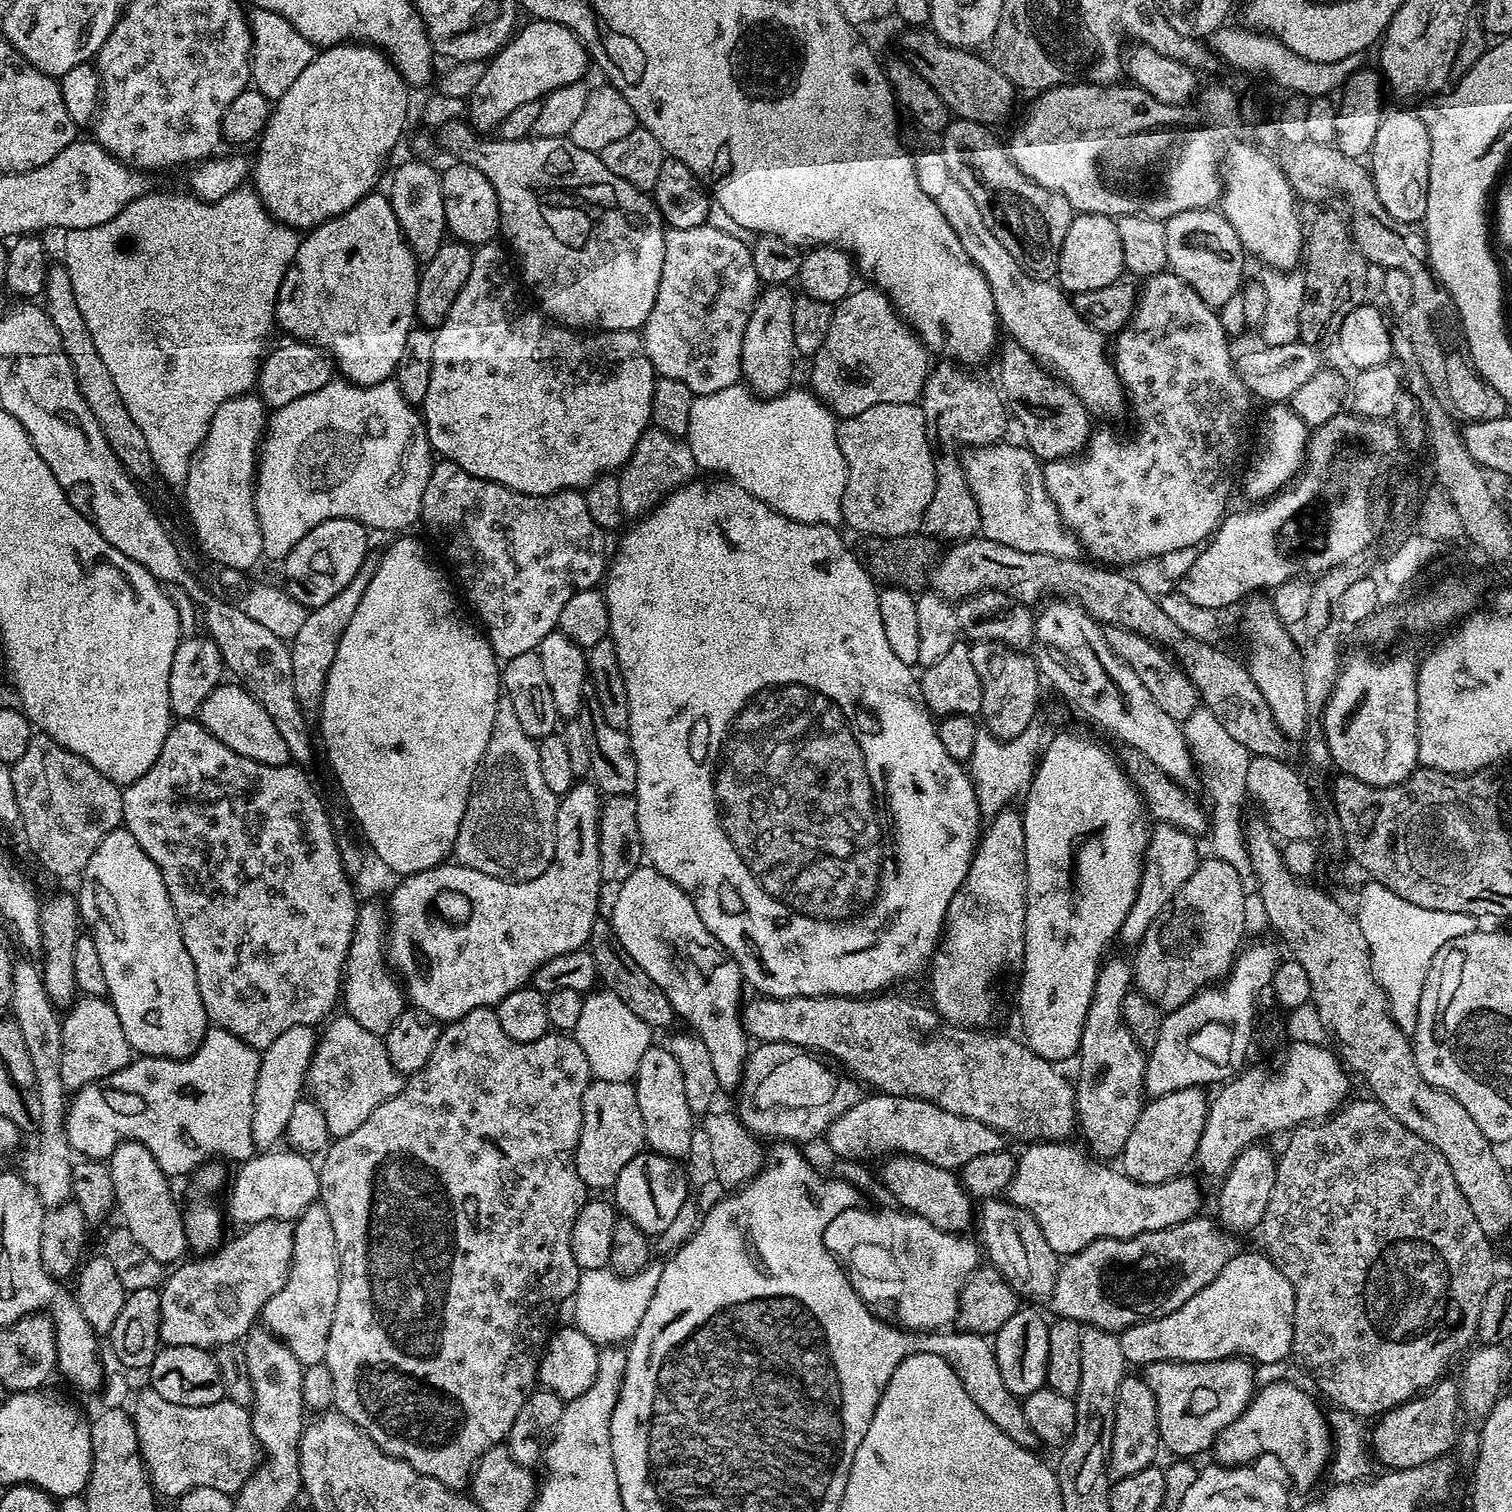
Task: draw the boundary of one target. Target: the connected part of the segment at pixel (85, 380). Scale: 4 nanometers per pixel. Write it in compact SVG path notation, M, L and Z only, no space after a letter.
M49 267L42 293L42 307L50 322L54 322L54 330L58 330L62 338L62 346L74 366L78 390L82 390L86 406L90 406L90 412L94 414L94 418L98 418L98 426L102 426L102 434L106 434L114 454L137 481L145 482L151 476L155 477L157 471L150 446L146 444L142 430L138 430L138 422L130 418L130 410L126 410L126 402L122 402L122 394L118 394L118 386L114 386L114 378L110 378L110 370L106 370L106 362L102 362L102 354L98 354L94 338L90 338L90 330L86 330L86 318L82 318L82 310L78 310L78 302L74 302L74 286L70 286L67 268Z

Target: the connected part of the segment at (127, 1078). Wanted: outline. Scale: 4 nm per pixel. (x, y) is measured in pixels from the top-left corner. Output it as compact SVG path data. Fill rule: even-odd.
M215 1026L209 1027L208 1032L202 1038L200 1049L193 1056L185 1056L183 1058L140 1056L131 1060L122 1070L118 1070L101 1080L92 1080L86 1086L75 1089L74 1095L68 1102L68 1112L64 1116L66 1138L70 1142L73 1153L90 1160L103 1161L107 1161L108 1157L114 1154L114 1150L123 1140L137 1140L139 1144L146 1146L146 1150L150 1150L150 1154L154 1154L158 1166L162 1166L162 1170L170 1178L184 1176L187 1172L188 1175L195 1173L200 1165L209 1163L213 1158L223 1158L225 1161L236 1160L235 1162L249 1160L255 1149L254 1138L251 1137L251 1122L254 1117L255 1083L258 1082L260 1060L261 1053L246 1042L242 1042L242 1038L238 1038L230 1030Z

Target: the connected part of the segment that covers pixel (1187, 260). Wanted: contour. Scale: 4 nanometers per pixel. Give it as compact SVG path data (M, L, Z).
M1215 207L1182 210L1164 221L1168 268L1186 282L1211 308L1219 310L1230 298L1241 295L1245 283L1246 253L1234 226Z

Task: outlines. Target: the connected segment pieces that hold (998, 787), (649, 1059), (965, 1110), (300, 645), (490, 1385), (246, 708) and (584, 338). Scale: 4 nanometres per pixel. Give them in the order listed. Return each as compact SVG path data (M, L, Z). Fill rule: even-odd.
M980 730L974 738L974 754L966 761L966 768L976 785L976 801L980 807L981 819L991 821L1001 810L1009 807L1010 802L1019 801L1028 795L1032 774L1038 763L1034 733L1035 731L1029 730L1018 734L1018 738L1013 740L999 740L986 730Z
M651 1046L642 1055L634 1077L638 1098L638 1111L644 1123L644 1142L651 1151L683 1161L683 1156L692 1148L692 1120L694 1113L686 1102L686 1085L682 1082L682 1069L670 1054L667 1046Z
M876 994L871 998L857 998L855 996L795 996L794 998L786 998L778 1000L775 998L755 998L743 1005L742 1019L744 1022L744 1030L748 1033L753 1041L761 1044L769 1044L770 1042L786 1042L793 1044L799 1048L806 1048L813 1054L823 1054L825 1057L833 1056L840 1064L845 1064L847 1071L861 1085L867 1086L869 1089L875 1090L877 1093L886 1096L913 1096L919 1100L930 1102L934 1106L938 1106L942 1110L946 1110L950 1114L958 1114L965 1116L971 1120L982 1122L986 1126L990 1126L995 1132L1003 1134L1005 1137L1017 1136L1023 1142L1039 1142L1041 1140L1058 1140L1067 1141L1068 1136L1077 1127L1076 1118L1076 1089L1071 1079L1067 1080L1062 1073L1059 1072L1057 1065L1051 1060L1042 1058L1038 1054L1034 1054L1031 1048L1023 1039L1015 1040L1012 1036L999 1036L996 1032L984 1032L988 1030L977 1030L974 1028L962 1028L958 1024L949 1024L940 1019L940 1015L936 1013L935 1008L927 1003L915 1004L912 1000L907 1000L904 996L888 996L892 994Z
M375 559L365 560L358 574L350 578L346 590L338 590L338 594L334 594L330 602L309 611L306 622L302 622L298 634L290 641L294 666L294 694L298 694L298 702L305 713L319 713L328 671L334 662L334 654L338 654L338 642L342 642L342 634L346 634L346 626L350 626L350 618L354 618L354 610L358 610L358 602L362 602L362 594L366 594L366 586L370 586L370 578L374 578L376 566Z
M495 1007L470 1010L470 1014L443 1025L438 1042L434 1046L434 1054L430 1054L430 1062L426 1062L426 1066L422 1066L422 1070L418 1070L413 1076L405 1079L403 1090L396 1096L391 1096L386 1102L382 1102L382 1106L378 1106L378 1110L374 1110L374 1114L370 1114L370 1118L366 1118L366 1122L362 1122L362 1126L358 1126L358 1130L353 1130L352 1133L345 1136L335 1137L323 1153L322 1159L324 1161L319 1161L320 1194L318 1200L319 1203L323 1204L326 1214L330 1214L330 1226L334 1226L334 1242L340 1255L338 1306L334 1310L334 1322L330 1326L330 1338L326 1342L326 1354L323 1362L330 1370L332 1378L332 1404L335 1411L342 1413L346 1418L350 1418L350 1422L354 1422L354 1426L362 1429L386 1454L410 1462L410 1466L414 1466L414 1470L442 1482L448 1488L467 1489L472 1478L472 1470L482 1456L486 1454L486 1450L490 1450L495 1444L502 1444L507 1441L510 1430L514 1426L514 1418L518 1418L518 1410L522 1410L522 1406L526 1406L529 1396L537 1387L538 1361L542 1355L542 1349L553 1331L552 1319L556 1316L556 1307L563 1300L565 1302L571 1301L575 1294L575 1288L578 1286L582 1269L574 1262L574 1254L570 1250L570 1234L574 1226L574 1218L578 1218L578 1210L582 1210L584 1201L590 1196L589 1188L585 1186L578 1174L576 1147L582 1130L582 1098L592 1079L593 1075L590 1063L586 1060L585 1051L582 1050L572 1034L561 1034L552 1030L549 1031L548 1035L538 1038L534 1042L514 1042L514 1038L510 1038L510 1034L506 1034L506 1030L502 1030L501 1024L498 1023Z
M222 682L202 702L198 713L201 726L210 730L216 738L234 754L242 754L242 758L250 758L254 762L262 762L266 766L282 766L289 763L288 747L274 726L274 718L262 710L262 706L248 693L248 689L239 683Z
M489 242L487 244L481 244L472 253L472 265L470 266L470 278L466 278L466 286L462 286L461 292L458 294L458 298L454 298L454 306L450 306L450 314L446 314L446 318L440 323L439 328L434 332L434 358L432 359L432 369L430 370L430 386L426 386L426 398L422 405L422 419L424 421L424 428L428 431L428 440L432 443L432 451L437 457L452 460L458 466L462 466L462 470L466 470L470 474L474 474L478 478L483 480L489 480L495 484L501 484L507 488L512 488L516 492L522 494L530 494L531 496L549 496L555 492L563 492L565 490L583 490L588 487L592 481L597 477L605 475L605 473L612 474L617 470L624 467L627 464L630 454L634 454L634 446L638 446L638 438L642 438L642 434L652 424L652 399L654 398L654 386L658 379L658 373L653 368L650 358L646 354L644 349L644 341L639 331L633 330L631 332L606 332L603 330L592 330L587 334L581 334L579 331L563 327L555 322L549 322L543 311L539 307L530 305L524 301L524 296L520 293L521 281L518 279L517 273L511 272L508 269L508 260L504 257L504 252L499 248L499 243ZM454 328L468 328L468 334L462 336L462 338L452 338L454 336ZM490 340L514 340L514 348L498 348L496 344L498 342L490 342Z

